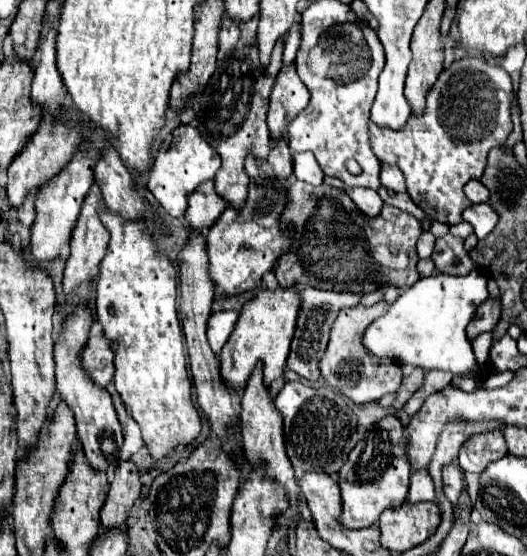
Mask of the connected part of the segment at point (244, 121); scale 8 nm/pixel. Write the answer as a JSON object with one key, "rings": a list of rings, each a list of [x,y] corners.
{"rings":[[[240,41],[232,53],[228,53],[228,57],[220,57],[216,73],[212,73],[196,105],[200,135],[218,151],[222,159],[222,165],[214,177],[216,191],[234,207],[242,207],[248,193],[250,179],[244,173],[246,155],[254,153],[258,159],[264,159],[270,151],[270,131],[266,125],[268,95],[282,67],[282,51],[284,41],[278,41],[276,49],[272,51],[272,61],[264,69],[258,59],[258,47]]]}

